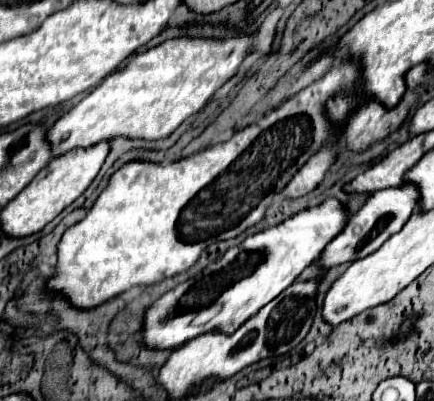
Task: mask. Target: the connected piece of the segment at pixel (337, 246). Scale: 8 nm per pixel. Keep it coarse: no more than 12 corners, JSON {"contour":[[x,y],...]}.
{"contour":[[404,184],[368,196],[324,248],[328,270],[370,256],[418,206]]}

